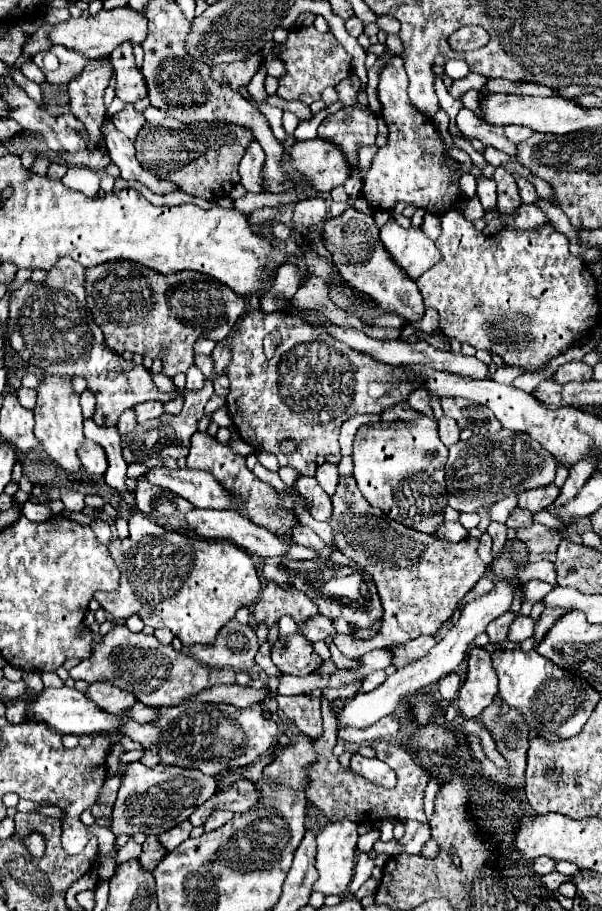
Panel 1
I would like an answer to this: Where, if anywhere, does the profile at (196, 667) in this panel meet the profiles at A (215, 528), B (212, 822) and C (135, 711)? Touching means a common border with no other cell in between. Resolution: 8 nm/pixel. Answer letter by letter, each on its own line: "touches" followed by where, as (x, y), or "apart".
A: apart
B: apart
C: touches (147, 704)

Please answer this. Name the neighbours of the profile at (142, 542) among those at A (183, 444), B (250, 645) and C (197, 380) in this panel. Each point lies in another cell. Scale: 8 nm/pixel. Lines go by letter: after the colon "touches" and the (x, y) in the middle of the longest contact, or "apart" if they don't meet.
A: apart
B: touches (215, 637)
C: apart

